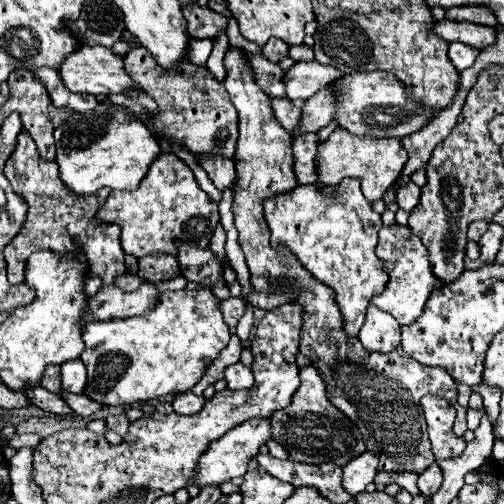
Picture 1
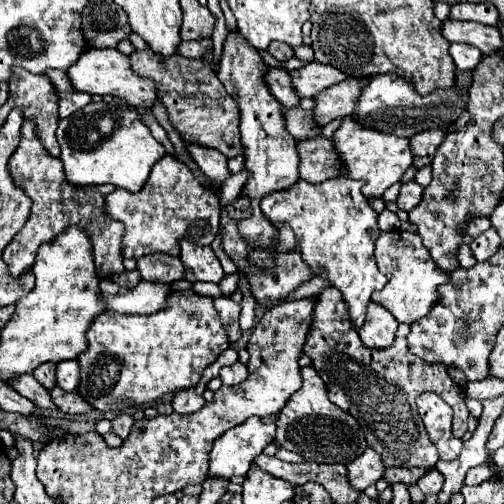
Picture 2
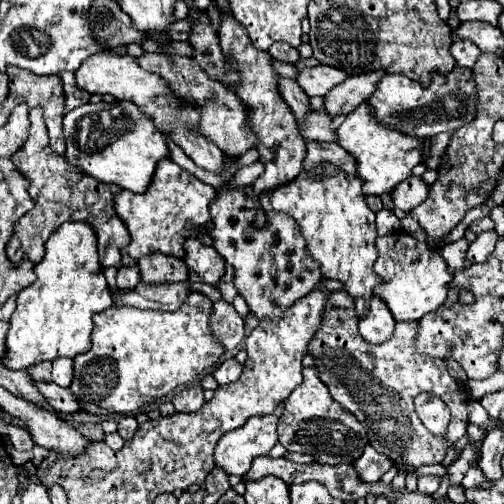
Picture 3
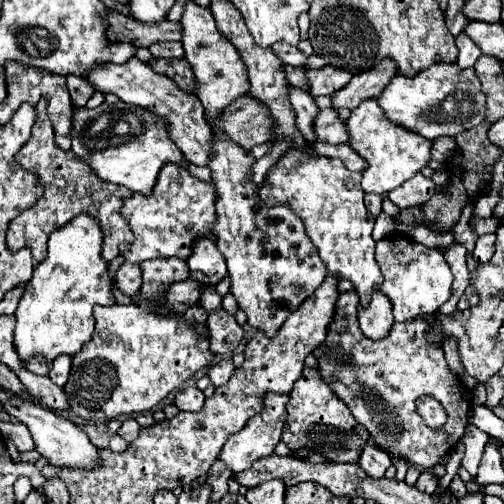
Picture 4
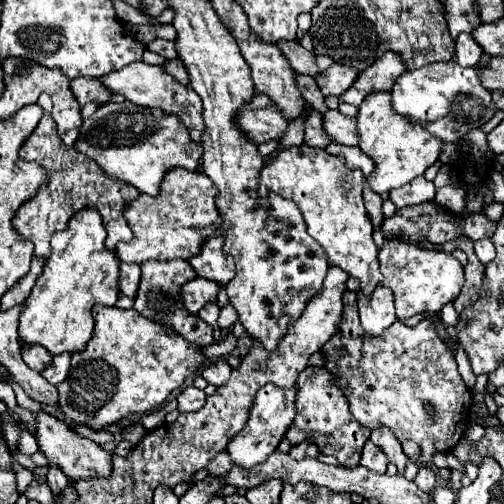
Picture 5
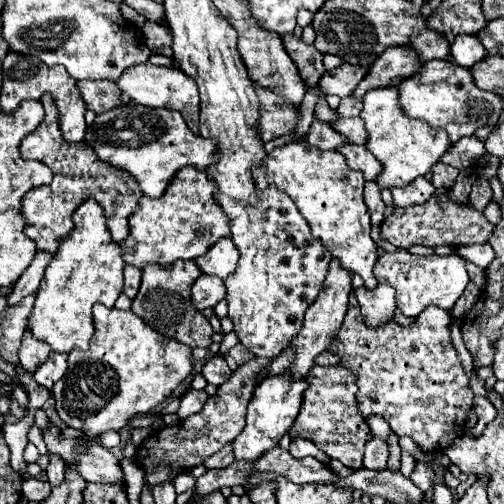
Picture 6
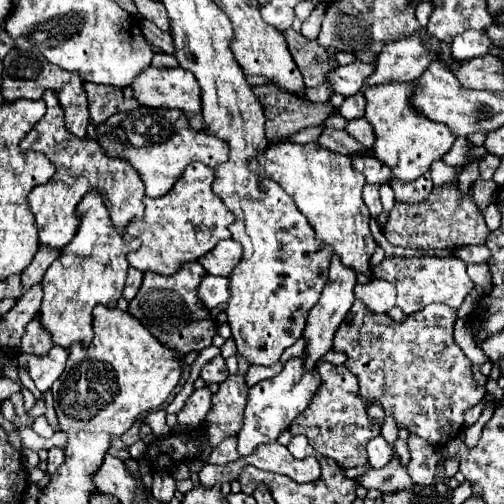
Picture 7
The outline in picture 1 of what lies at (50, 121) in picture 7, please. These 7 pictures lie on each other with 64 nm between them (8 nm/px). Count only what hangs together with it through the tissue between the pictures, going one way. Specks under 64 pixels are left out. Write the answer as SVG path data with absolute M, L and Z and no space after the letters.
M22 130L18 134L18 144L10 160L6 162L6 178L10 180L16 194L20 194L28 202L28 218L22 226L22 230L14 236L14 240L4 248L4 260L8 264L8 280L10 284L22 284L24 282L24 264L26 256L34 254L36 250L50 248L54 252L66 254L76 252L74 240L82 246L90 274L86 276L86 294L94 296L98 288L102 286L102 280L106 284L114 284L114 278L126 272L124 266L124 252L120 246L120 226L118 224L104 224L96 218L96 212L100 208L98 196L72 196L68 188L64 188L56 162L44 160L36 148L36 142L32 136Z

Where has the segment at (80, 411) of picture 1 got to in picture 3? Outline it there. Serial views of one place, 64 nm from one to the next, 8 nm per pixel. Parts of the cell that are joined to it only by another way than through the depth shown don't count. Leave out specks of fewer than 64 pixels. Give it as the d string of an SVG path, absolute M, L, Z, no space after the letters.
M34 382L36 388L40 388L40 394L46 398L46 402L62 414L70 414L70 412L78 412L78 402L72 398L72 392L68 388L60 388L58 384L50 382L50 384L40 384Z

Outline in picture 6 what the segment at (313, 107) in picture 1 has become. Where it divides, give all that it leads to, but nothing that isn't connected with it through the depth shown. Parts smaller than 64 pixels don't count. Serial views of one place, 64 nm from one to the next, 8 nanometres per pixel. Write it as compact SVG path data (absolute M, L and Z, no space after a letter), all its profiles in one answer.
M392 46L386 48L384 54L378 56L378 60L372 64L370 72L362 78L358 88L352 96L362 98L366 90L384 88L384 86L398 86L400 80L406 80L408 76L414 76L416 70L420 70L424 64L416 56L414 48L408 46Z

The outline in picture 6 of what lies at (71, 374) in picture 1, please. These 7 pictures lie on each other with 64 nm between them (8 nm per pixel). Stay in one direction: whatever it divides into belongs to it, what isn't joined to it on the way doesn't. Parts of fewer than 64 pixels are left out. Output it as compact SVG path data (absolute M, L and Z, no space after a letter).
M50 352L48 360L44 364L40 364L40 368L34 370L34 380L42 388L52 388L52 384L64 376L66 368L68 368L68 356L60 356L56 352Z

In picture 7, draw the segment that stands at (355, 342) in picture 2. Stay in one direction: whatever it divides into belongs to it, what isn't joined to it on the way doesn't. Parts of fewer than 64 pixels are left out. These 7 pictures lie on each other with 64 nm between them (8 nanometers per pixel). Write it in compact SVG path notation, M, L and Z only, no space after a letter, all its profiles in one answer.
M354 300L334 336L334 350L348 356L346 368L360 380L360 396L366 404L378 400L386 414L392 414L410 434L438 446L446 444L452 434L460 434L464 412L486 394L484 386L474 384L472 362L452 338L456 310L430 304L402 322L394 322L386 314L372 316L366 310L360 300Z

